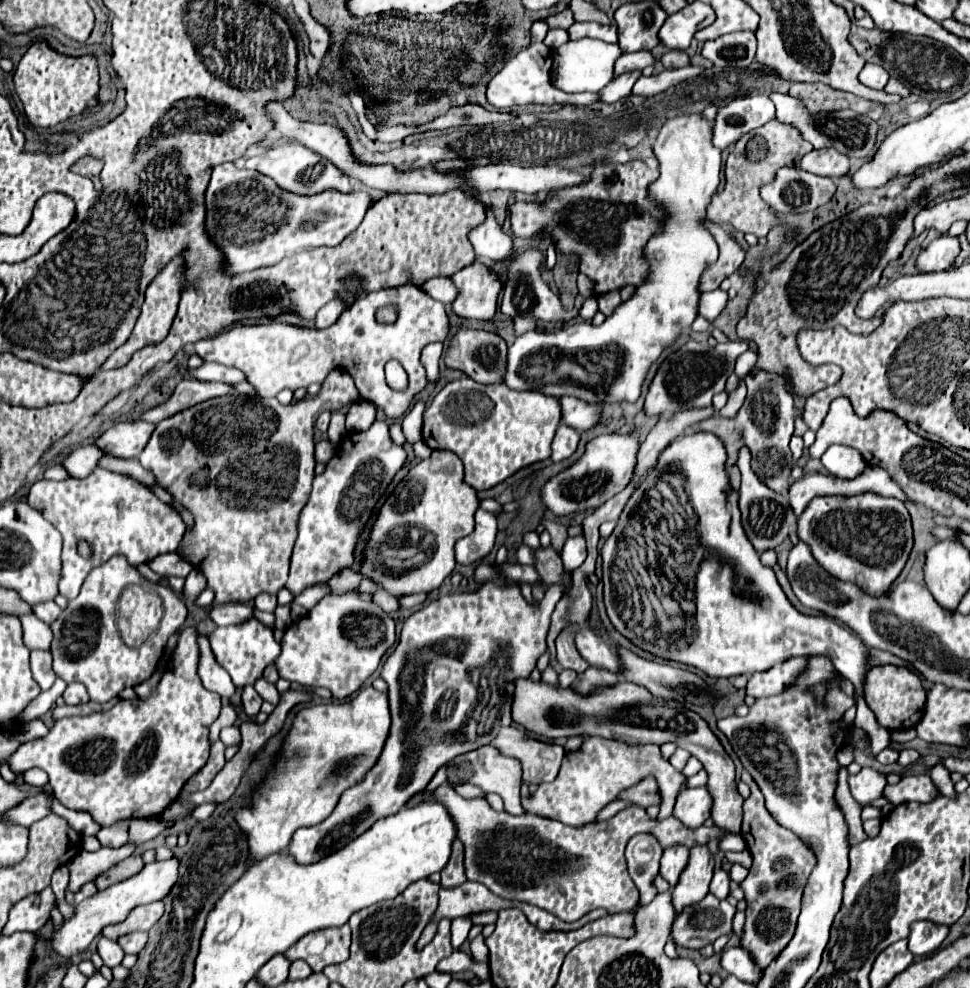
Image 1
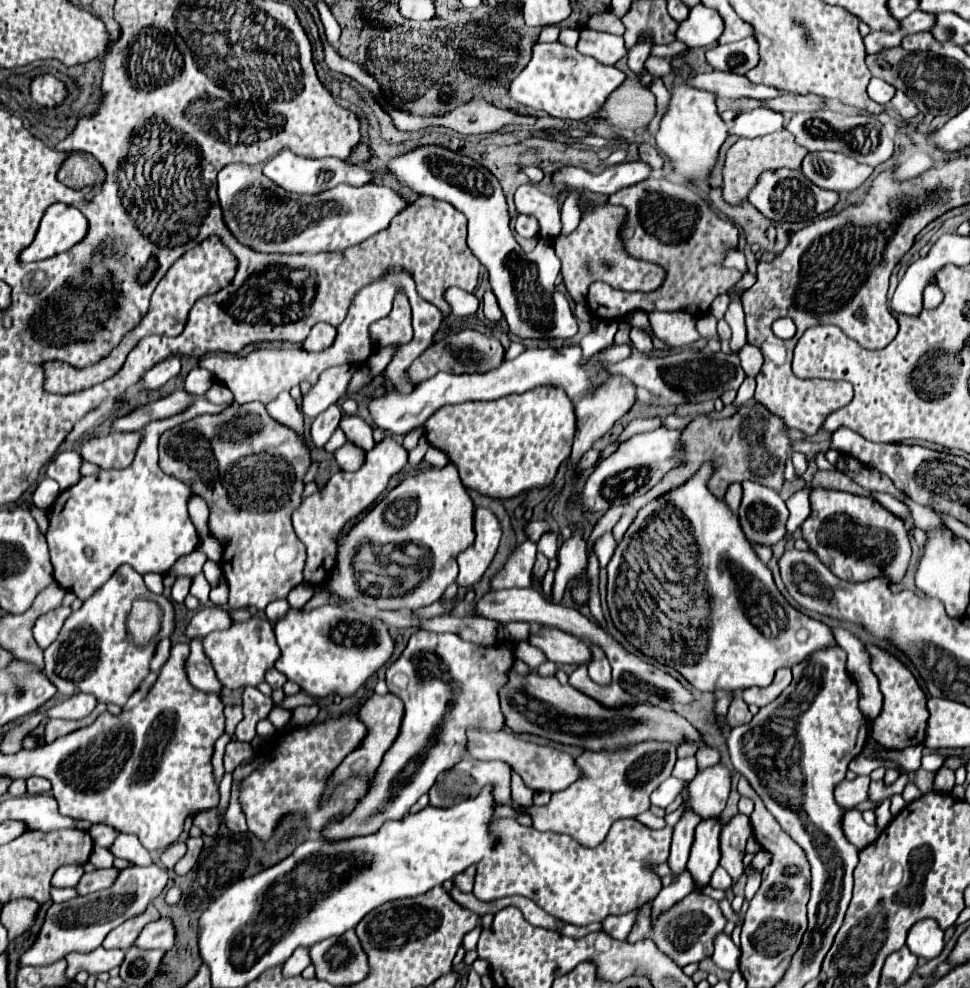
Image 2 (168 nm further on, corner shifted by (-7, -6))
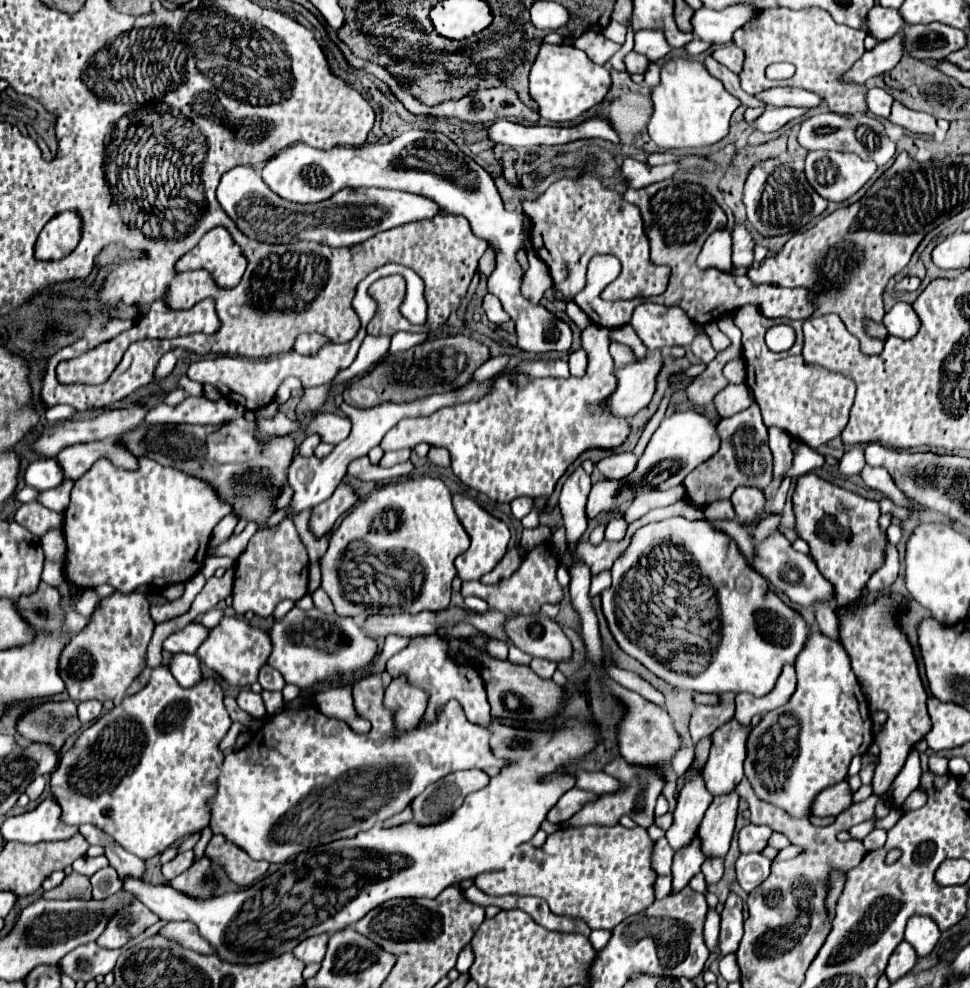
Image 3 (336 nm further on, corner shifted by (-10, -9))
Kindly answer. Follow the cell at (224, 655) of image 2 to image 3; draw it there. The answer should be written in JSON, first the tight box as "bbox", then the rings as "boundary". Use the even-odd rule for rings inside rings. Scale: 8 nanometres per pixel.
{"bbox":[197,617,271,687],"boundary":[[[223,617],[217,627],[209,631],[207,641],[203,641],[197,649],[201,663],[205,663],[209,669],[219,673],[229,685],[233,687],[247,687],[253,685],[259,677],[259,669],[267,663],[271,655],[271,637],[265,629],[251,627],[247,621],[239,617]]]}

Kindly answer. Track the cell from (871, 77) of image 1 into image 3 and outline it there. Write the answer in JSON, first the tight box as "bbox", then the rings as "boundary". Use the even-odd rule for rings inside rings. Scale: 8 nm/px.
{"bbox":[867,87,893,117],"boundary":[[[881,87],[869,89],[869,93],[867,93],[867,105],[869,105],[869,111],[873,115],[877,115],[877,117],[889,117],[891,103],[893,103],[893,97],[885,89],[881,89]]]}

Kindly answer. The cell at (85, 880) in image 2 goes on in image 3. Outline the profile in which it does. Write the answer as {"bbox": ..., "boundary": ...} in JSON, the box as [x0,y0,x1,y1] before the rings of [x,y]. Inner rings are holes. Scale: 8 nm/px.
{"bbox":[43,873,91,899],"boundary":[[[71,873],[53,891],[43,893],[45,899],[91,899],[91,881],[85,875]]]}

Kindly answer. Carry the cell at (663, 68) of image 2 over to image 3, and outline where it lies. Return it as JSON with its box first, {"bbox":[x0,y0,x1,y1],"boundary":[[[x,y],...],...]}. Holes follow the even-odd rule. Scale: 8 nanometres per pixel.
{"bbox":[625,51,649,73],"boundary":[[[631,51],[627,57],[625,57],[625,65],[627,65],[627,71],[629,73],[645,73],[649,69],[649,59],[643,57],[643,55],[637,55],[635,51]]]}

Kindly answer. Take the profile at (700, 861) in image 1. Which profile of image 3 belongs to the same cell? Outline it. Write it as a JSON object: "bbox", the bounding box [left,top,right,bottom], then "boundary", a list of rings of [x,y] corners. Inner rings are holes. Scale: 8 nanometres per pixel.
{"bbox":[697,793,737,859],"boundary":[[[729,793],[727,797],[715,797],[709,809],[705,811],[697,835],[701,839],[701,851],[707,859],[727,855],[735,831],[737,801],[737,793]]]}

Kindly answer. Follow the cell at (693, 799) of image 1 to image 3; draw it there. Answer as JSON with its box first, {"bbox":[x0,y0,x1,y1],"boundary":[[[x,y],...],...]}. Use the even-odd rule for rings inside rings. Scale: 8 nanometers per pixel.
{"bbox":[703,721,749,797],"boundary":[[[729,721],[713,733],[711,755],[703,769],[705,787],[713,797],[733,793],[743,779],[743,741],[747,741],[749,731],[749,727],[743,729],[737,721]]]}

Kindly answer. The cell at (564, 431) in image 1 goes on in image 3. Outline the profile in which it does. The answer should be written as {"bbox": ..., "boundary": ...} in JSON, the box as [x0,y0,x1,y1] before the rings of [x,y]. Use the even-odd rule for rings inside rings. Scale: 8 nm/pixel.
{"bbox":[595,453,637,479],"boundary":[[[613,453],[601,459],[595,467],[603,477],[623,479],[627,477],[627,473],[631,473],[631,469],[635,469],[635,461],[637,461],[635,453]]]}

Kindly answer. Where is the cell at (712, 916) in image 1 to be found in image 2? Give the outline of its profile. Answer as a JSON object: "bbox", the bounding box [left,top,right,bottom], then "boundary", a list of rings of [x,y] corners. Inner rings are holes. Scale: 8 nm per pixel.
{"bbox":[626,894,726,968],"boundary":[[[688,894],[682,902],[676,902],[672,910],[666,910],[660,914],[660,918],[652,918],[652,904],[644,904],[638,908],[636,916],[636,926],[632,926],[632,932],[628,934],[626,942],[638,942],[638,940],[652,940],[656,948],[664,954],[668,954],[680,968],[692,962],[700,962],[712,954],[712,940],[718,932],[724,930],[726,918],[722,910],[718,908],[718,902],[710,896],[704,894]]]}

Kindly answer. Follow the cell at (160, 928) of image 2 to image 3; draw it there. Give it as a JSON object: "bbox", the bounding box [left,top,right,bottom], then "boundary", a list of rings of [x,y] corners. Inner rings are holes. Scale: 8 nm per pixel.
{"bbox":[159,921,213,953],"boundary":[[[171,921],[165,927],[161,927],[159,935],[163,935],[169,941],[175,941],[177,945],[183,945],[187,949],[193,949],[199,953],[213,953],[211,945],[203,937],[199,937],[199,933],[191,921]]]}

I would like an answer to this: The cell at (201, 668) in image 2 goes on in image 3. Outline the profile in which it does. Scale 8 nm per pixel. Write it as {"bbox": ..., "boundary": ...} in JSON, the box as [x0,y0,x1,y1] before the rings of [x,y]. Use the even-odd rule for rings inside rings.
{"bbox":[169,653,203,687],"boundary":[[[177,653],[171,659],[169,667],[171,667],[171,673],[181,687],[193,687],[193,685],[203,681],[199,657],[195,657],[191,653]]]}

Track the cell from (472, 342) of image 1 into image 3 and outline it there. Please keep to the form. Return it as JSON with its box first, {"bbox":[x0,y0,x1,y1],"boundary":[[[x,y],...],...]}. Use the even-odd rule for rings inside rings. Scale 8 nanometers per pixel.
{"bbox":[343,335,491,407],"boundary":[[[451,335],[425,341],[409,349],[407,353],[387,355],[381,363],[375,365],[365,377],[359,381],[349,383],[343,391],[343,399],[355,407],[371,407],[383,401],[413,401],[415,397],[425,397],[431,393],[443,393],[447,389],[457,389],[471,381],[473,373],[491,357],[489,347],[465,337],[465,335]]]}

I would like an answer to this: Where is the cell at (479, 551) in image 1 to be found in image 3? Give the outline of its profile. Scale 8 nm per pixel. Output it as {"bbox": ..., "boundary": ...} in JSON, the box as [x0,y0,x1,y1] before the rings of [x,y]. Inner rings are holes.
{"bbox":[453,493,509,581],"boundary":[[[455,493],[453,495],[453,505],[455,505],[455,511],[459,515],[459,521],[461,525],[465,527],[465,531],[469,533],[471,537],[471,547],[459,555],[455,559],[455,567],[457,567],[457,575],[461,577],[461,581],[479,581],[485,573],[489,573],[499,561],[501,557],[505,555],[507,551],[507,543],[509,543],[509,527],[495,519],[493,515],[489,515],[485,509],[481,509],[478,502],[465,494]]]}

